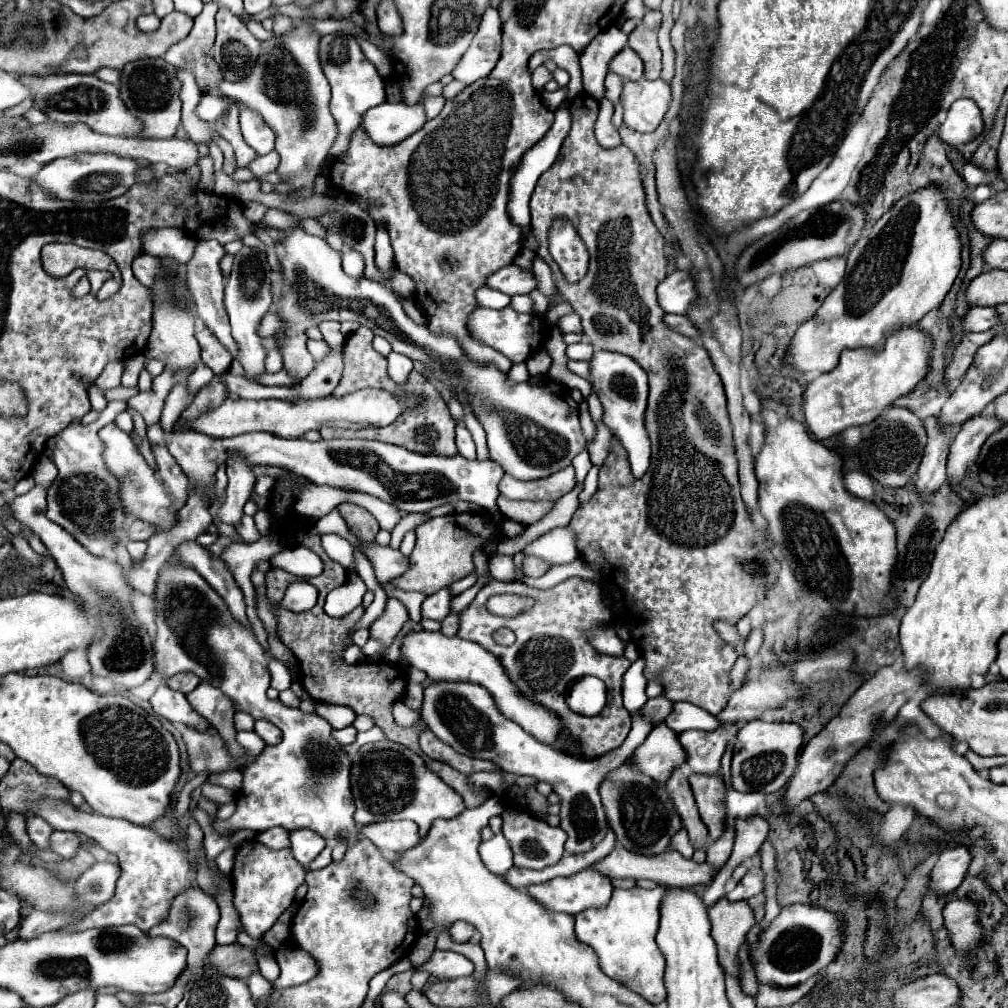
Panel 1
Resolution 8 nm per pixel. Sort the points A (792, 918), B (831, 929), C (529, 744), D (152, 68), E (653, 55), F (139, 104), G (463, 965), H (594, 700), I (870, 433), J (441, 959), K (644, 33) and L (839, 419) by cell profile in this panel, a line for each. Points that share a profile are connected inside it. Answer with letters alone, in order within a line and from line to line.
A B
C
D F
E K
G J
H
I
L

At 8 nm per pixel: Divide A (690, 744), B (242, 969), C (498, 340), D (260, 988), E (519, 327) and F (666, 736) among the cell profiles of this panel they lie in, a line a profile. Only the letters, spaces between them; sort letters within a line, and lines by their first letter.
A
B
C E
D
F

